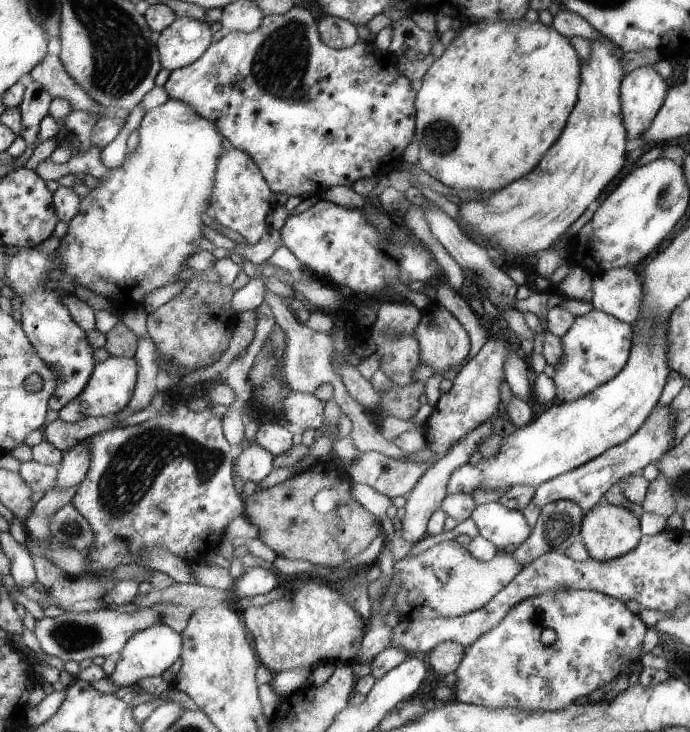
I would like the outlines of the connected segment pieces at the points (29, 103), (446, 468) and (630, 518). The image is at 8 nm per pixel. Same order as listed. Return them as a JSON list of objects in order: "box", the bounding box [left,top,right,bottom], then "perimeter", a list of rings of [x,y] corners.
[{"box":[20,80,53,144],"perimeter":[[[32,80],[25,87],[20,106],[22,118],[22,132],[20,135],[26,144],[34,144],[39,135],[40,124],[49,114],[50,102],[53,98],[42,84]]]},{"box":[400,418,493,544],"perimeter":[[[488,418],[486,422],[478,424],[476,430],[472,430],[472,432],[468,432],[464,438],[460,438],[460,440],[458,440],[458,442],[456,442],[456,444],[454,444],[436,464],[432,464],[432,466],[424,472],[420,480],[418,480],[416,487],[408,494],[406,506],[404,506],[406,516],[402,519],[402,528],[400,529],[401,538],[404,541],[414,544],[426,538],[428,522],[430,522],[432,514],[434,514],[436,510],[441,509],[441,504],[446,497],[446,480],[448,480],[450,472],[452,472],[454,468],[458,468],[458,466],[465,464],[469,460],[470,454],[478,451],[480,442],[493,434],[492,419],[493,418]]]},{"box":[581,501,643,561],"perimeter":[[[601,501],[592,510],[588,510],[584,520],[582,520],[581,538],[583,545],[594,560],[608,561],[620,558],[620,556],[637,548],[640,540],[643,539],[640,522],[641,520],[632,510]]]}]

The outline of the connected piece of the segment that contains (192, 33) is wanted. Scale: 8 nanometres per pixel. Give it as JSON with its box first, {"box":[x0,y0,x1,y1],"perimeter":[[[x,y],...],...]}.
{"box":[158,18,212,72],"perimeter":[[[176,18],[158,34],[160,60],[170,72],[192,64],[212,45],[212,30],[203,20]]]}

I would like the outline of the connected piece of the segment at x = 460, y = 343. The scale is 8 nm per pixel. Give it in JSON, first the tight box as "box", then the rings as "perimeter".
{"box":[416,302,472,378],"perimeter":[[[437,302],[430,303],[421,311],[421,320],[416,328],[416,336],[418,336],[422,364],[433,368],[434,374],[440,378],[443,372],[450,368],[464,366],[472,357],[468,332],[444,306]]]}

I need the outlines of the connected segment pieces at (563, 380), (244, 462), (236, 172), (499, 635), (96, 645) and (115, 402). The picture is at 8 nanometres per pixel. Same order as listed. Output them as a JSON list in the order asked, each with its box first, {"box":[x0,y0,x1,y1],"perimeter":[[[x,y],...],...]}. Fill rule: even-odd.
[{"box":[552,309,633,403],"perimeter":[[[593,309],[584,316],[576,316],[574,325],[560,340],[564,355],[560,358],[560,364],[554,366],[556,373],[552,378],[556,397],[562,403],[574,402],[615,379],[630,359],[633,336],[630,324],[607,313]]]},{"box":[236,444,274,483],"perimeter":[[[250,444],[244,451],[239,451],[236,458],[236,476],[240,474],[242,483],[259,483],[273,470],[274,454],[258,444]]]},{"box":[210,149,272,246],"perimeter":[[[224,149],[216,168],[215,188],[210,200],[216,211],[216,221],[243,236],[249,246],[257,244],[260,236],[266,232],[266,214],[272,206],[270,185],[266,184],[259,165],[254,162],[252,156],[242,150]]]},{"box":[454,590,646,712],"perimeter":[[[548,590],[544,594],[538,594],[538,596],[532,596],[522,600],[515,607],[508,610],[508,615],[504,616],[500,623],[492,628],[492,631],[486,632],[483,636],[480,636],[476,643],[470,644],[464,650],[464,657],[458,666],[458,669],[454,672],[457,680],[454,683],[454,696],[456,696],[458,702],[466,703],[470,705],[476,705],[486,708],[516,708],[520,710],[546,710],[548,712],[558,712],[558,710],[564,710],[564,708],[570,706],[570,702],[574,702],[576,698],[582,698],[594,690],[600,689],[600,686],[606,685],[606,682],[611,682],[614,676],[618,677],[618,672],[622,672],[630,662],[634,662],[640,652],[642,652],[642,642],[644,642],[644,634],[646,634],[646,624],[636,616],[632,614],[624,602],[612,598],[612,596],[606,596],[600,592],[594,592],[592,590]],[[545,629],[552,629],[556,632],[558,638],[554,644],[546,646],[541,642],[541,634]]]},{"box":[34,607,162,663],"perimeter":[[[146,607],[133,613],[117,612],[101,609],[92,612],[66,612],[56,618],[44,617],[36,622],[34,635],[40,643],[40,648],[48,656],[58,657],[65,663],[74,661],[82,662],[88,658],[117,657],[124,644],[140,630],[146,630],[154,624],[162,624],[162,616],[158,610]]]},{"box":[59,357,139,424],"perimeter":[[[110,357],[98,362],[82,393],[59,411],[59,419],[74,424],[86,417],[108,417],[122,412],[131,403],[139,380],[135,358]]]}]

